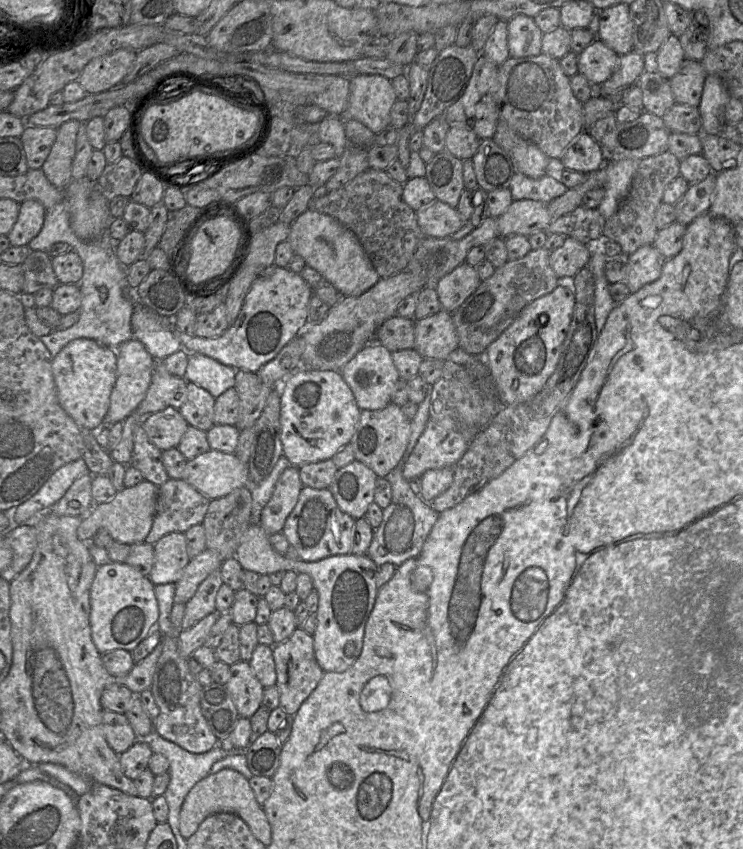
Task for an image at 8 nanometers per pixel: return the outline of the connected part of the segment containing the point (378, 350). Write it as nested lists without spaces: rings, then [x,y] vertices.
[[[378,343],[366,345],[340,370],[351,389],[360,410],[382,410],[391,403],[399,373],[394,365],[392,353]]]

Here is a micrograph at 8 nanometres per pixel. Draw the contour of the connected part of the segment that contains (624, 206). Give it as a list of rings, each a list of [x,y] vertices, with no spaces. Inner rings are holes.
[[[668,150],[640,159],[628,195],[619,203],[614,214],[604,221],[603,239],[617,242],[621,246],[622,252],[628,255],[631,255],[642,246],[653,245],[659,230],[655,224],[657,208],[662,203],[666,186],[679,175],[680,160]]]

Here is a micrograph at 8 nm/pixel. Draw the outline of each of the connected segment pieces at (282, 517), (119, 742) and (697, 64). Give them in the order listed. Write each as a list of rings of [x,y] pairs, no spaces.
[[[290,465],[282,472],[260,516],[260,524],[268,534],[282,532],[285,521],[296,506],[303,487],[299,468]]]
[[[104,710],[102,727],[108,745],[118,755],[127,751],[138,739],[125,714]]]
[[[685,58],[669,79],[675,103],[698,107],[706,76],[701,61]]]

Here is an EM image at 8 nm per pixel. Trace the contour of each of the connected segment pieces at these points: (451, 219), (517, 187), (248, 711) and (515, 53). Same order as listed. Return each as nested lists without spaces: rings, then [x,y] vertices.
[[[437,199],[417,210],[416,217],[427,237],[448,238],[465,224],[456,208]]]
[[[516,172],[512,177],[509,190],[513,201],[530,199],[549,203],[563,195],[568,188],[555,172],[550,172],[540,178],[531,178]]]
[[[249,662],[230,665],[228,688],[240,717],[250,719],[262,705],[264,687],[257,679]]]
[[[519,14],[507,23],[510,57],[522,58],[542,53],[543,33],[532,17]]]

